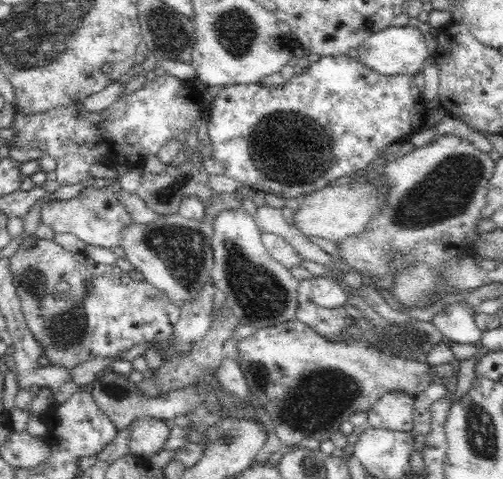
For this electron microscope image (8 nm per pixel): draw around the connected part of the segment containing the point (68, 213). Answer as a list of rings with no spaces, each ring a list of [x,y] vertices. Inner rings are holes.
[[[143,168],[129,169],[118,180],[104,187],[85,187],[70,199],[50,199],[40,209],[40,223],[50,227],[54,233],[72,233],[86,245],[103,247],[112,252],[113,249],[123,247],[123,229],[135,225],[135,220],[123,206],[121,195],[137,195],[142,179],[140,170],[143,171]]]

